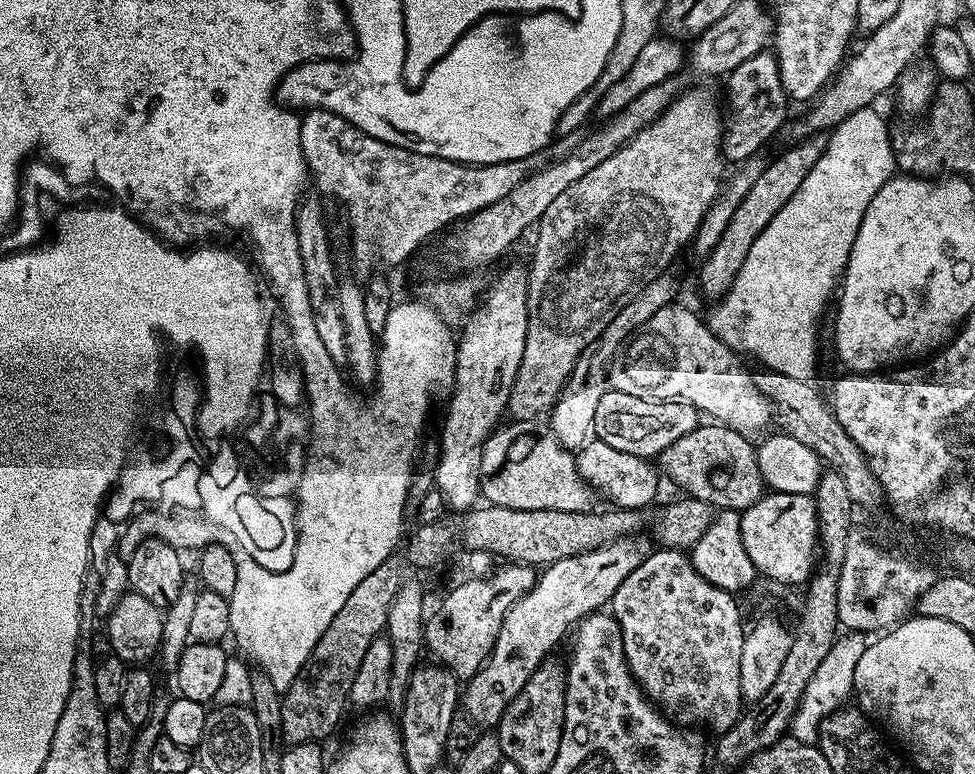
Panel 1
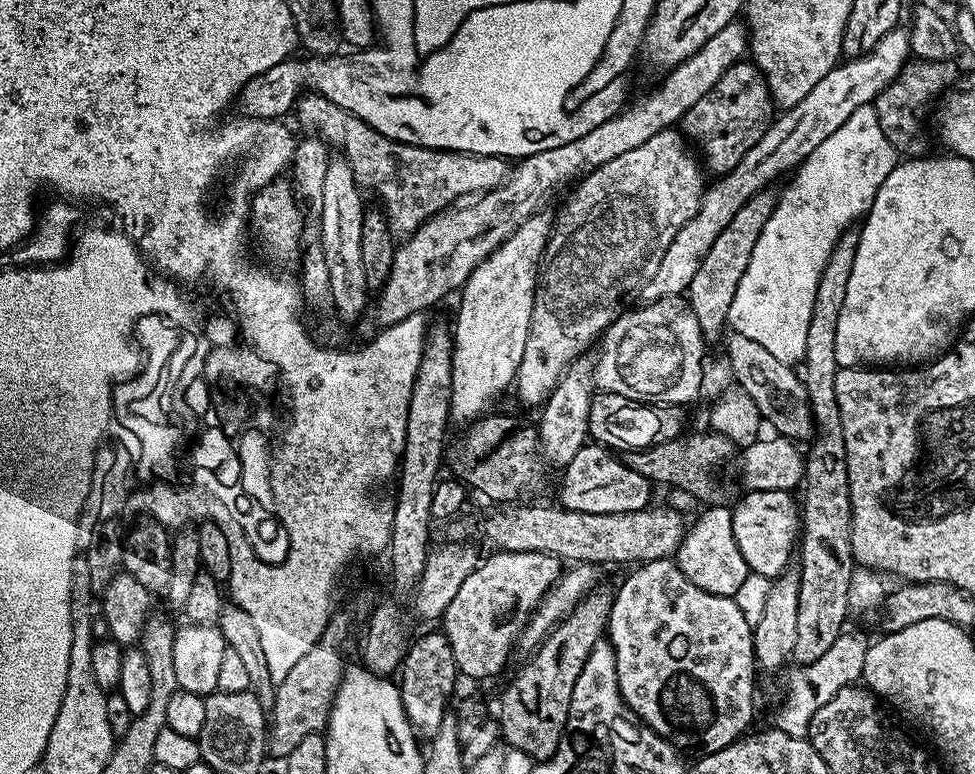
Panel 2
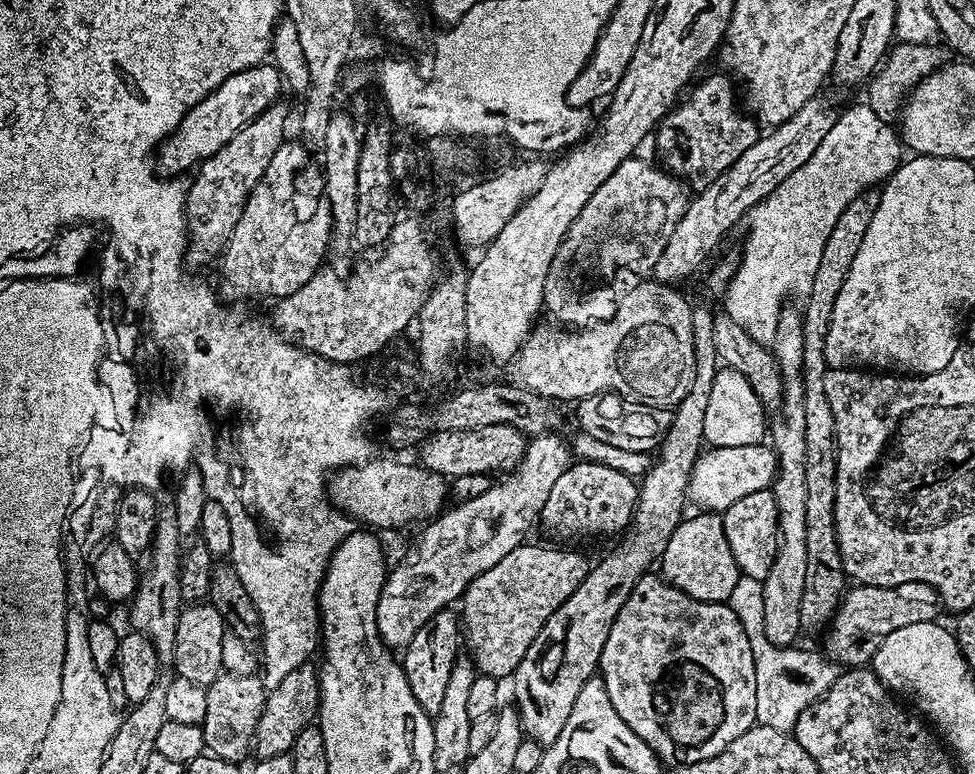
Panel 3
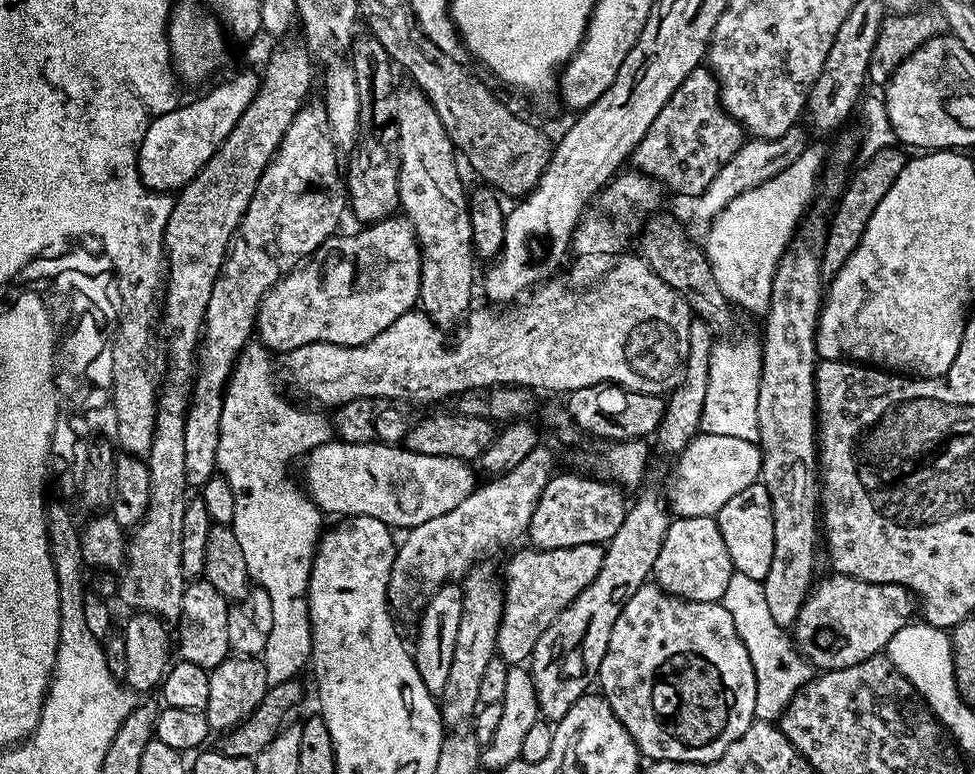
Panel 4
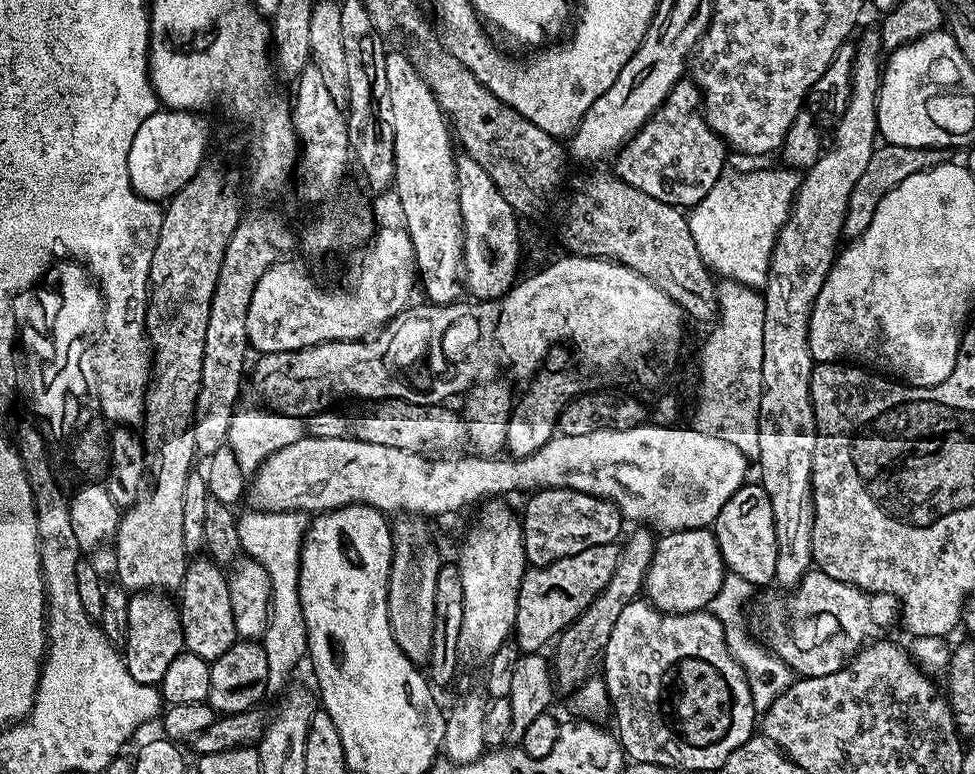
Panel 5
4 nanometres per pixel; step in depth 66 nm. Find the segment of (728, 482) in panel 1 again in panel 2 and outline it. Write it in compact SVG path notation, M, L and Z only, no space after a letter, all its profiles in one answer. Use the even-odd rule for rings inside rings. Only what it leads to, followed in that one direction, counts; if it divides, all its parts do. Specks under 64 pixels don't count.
M711 430L688 435L658 446L642 448L638 452L623 453L624 465L642 474L642 478L650 480L653 485L670 484L700 500L708 500L704 502L719 501L716 499L720 496L720 467L731 458L734 445L722 434Z

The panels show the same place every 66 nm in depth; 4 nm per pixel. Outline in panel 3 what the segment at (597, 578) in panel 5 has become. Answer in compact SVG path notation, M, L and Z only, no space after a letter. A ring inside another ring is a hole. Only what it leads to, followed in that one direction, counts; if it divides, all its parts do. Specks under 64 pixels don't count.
M525 542L510 550L498 566L490 566L490 570L474 578L462 597L462 628L476 647L477 669L486 676L511 677L518 662L526 658L526 650L530 650L530 642L534 642L538 630L574 594L589 567L590 560L580 552Z

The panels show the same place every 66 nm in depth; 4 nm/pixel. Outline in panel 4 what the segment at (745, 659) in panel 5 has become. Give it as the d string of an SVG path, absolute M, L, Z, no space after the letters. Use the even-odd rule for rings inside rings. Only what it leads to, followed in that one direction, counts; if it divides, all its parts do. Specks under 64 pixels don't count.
M733 571L730 583L726 585L726 594L723 598L726 610L730 610L730 618L734 618L734 630L738 630L738 638L742 638L742 646L750 654L750 662L754 666L756 679L756 697L754 710L757 720L769 722L779 721L784 708L795 698L800 689L807 686L813 679L814 669L799 651L793 641L786 637L785 629L780 628L770 618L770 610L766 606L766 594L763 583L747 574Z

